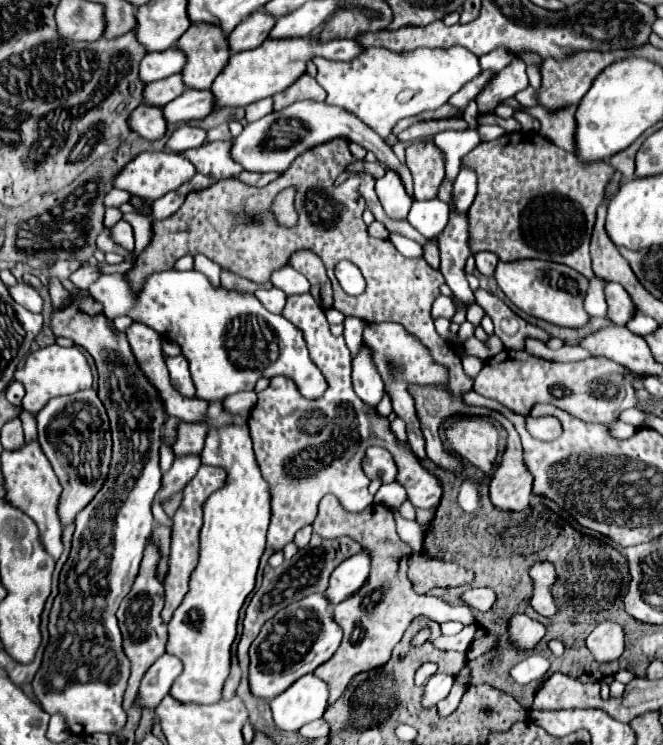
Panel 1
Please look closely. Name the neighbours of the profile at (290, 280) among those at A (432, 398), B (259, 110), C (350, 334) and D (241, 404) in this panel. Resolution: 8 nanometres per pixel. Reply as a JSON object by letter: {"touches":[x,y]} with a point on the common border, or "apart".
{"A":{"touches":[277,270]},"B":"apart","C":"apart","D":"apart"}

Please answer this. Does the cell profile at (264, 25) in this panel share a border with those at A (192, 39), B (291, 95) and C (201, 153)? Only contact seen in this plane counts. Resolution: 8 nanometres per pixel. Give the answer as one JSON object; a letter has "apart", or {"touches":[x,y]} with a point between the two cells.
{"A":{"touches":[228,44]},"B":"apart","C":"apart"}

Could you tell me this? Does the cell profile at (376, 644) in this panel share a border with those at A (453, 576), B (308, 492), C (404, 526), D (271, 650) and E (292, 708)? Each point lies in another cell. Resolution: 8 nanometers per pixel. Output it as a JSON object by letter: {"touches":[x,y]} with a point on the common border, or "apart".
{"A":{"touches":[411,580]},"B":{"touches":[339,503]},"C":{"touches":[397,531]},"D":{"touches":[339,644]},"E":{"touches":[324,682]}}

